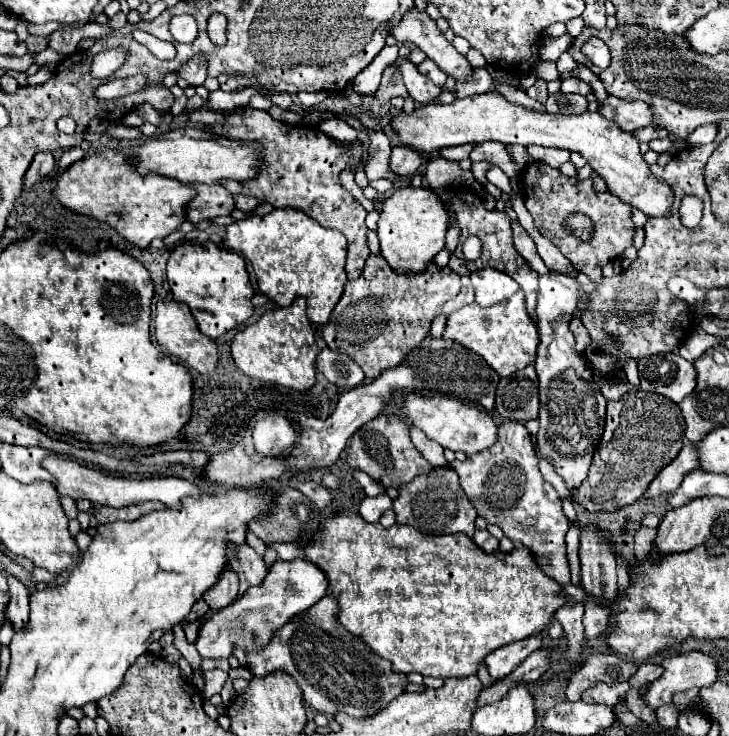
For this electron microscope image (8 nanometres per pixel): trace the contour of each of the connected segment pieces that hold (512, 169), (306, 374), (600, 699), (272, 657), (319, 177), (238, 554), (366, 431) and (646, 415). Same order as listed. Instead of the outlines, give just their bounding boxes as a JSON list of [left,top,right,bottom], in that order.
[[470,142,520,178],[230,297,320,390],[582,682,631,706],[246,596,408,718],[206,106,370,278],[228,546,268,596],[348,416,434,490],[572,390,684,512]]

